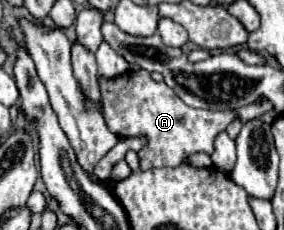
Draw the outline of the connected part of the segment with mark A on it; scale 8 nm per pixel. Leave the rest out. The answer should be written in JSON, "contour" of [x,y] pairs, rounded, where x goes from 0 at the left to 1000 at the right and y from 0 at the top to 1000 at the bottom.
{"contour":[[[507,304],[444,313],[437,330],[408,330],[408,348],[352,348],[352,400],[359,400],[359,435],[366,435],[366,522],[401,583],[444,591],[444,600],[514,583],[521,635],[486,661],[500,739],[563,730],[563,722],[627,722],[648,704],[648,687],[662,670],[690,670],[690,661],[746,670],[754,600],[782,565],[796,565],[796,548],[831,513],[831,496],[817,496],[817,478],[761,487],[761,478],[662,470],[577,357],[542,357],[528,339],[528,313],[507,313]]]}

